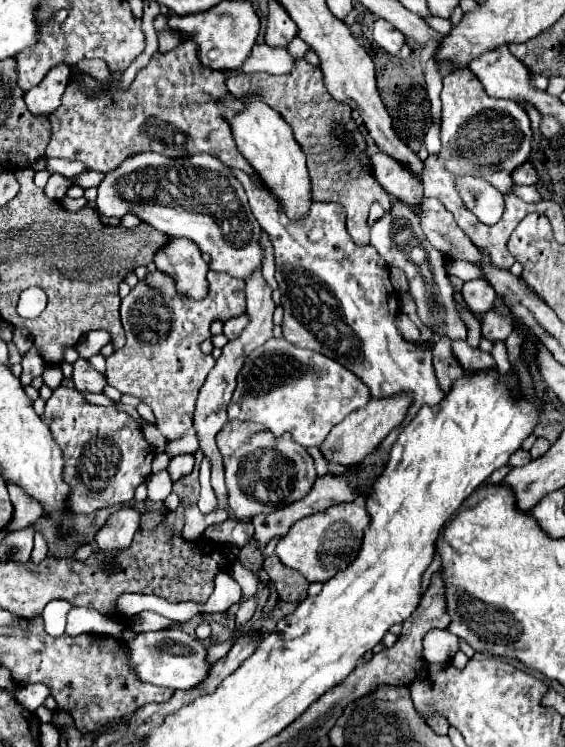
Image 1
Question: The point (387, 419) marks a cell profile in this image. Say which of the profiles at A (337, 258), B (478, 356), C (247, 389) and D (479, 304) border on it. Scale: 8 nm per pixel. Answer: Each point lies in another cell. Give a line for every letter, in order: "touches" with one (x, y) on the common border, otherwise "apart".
A: touches (404, 417)
B: apart
C: touches (342, 420)
D: apart

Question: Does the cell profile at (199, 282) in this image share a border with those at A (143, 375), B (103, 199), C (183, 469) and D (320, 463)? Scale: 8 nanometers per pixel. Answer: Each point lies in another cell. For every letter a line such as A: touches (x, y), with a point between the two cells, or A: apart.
A: touches (199, 298)
B: touches (189, 240)
C: apart
D: apart

